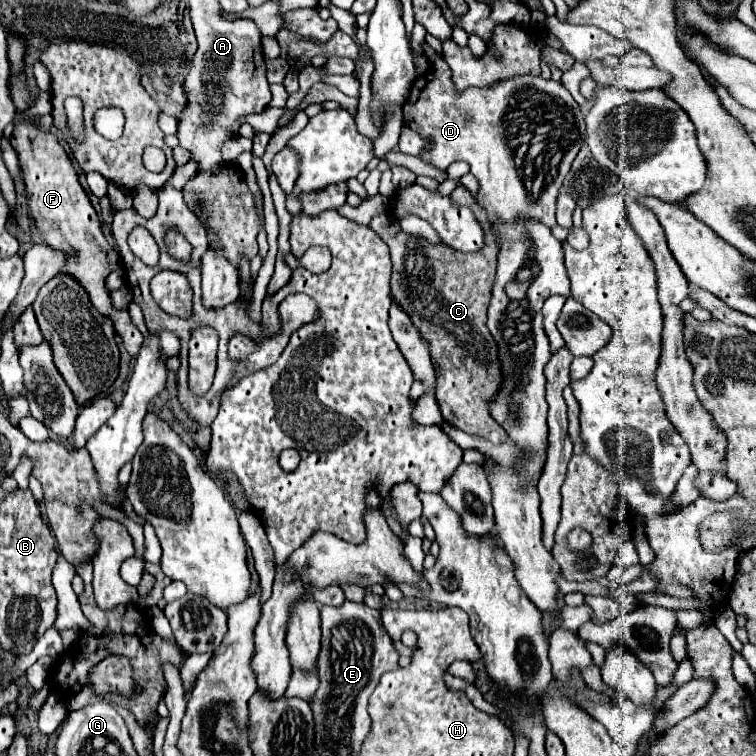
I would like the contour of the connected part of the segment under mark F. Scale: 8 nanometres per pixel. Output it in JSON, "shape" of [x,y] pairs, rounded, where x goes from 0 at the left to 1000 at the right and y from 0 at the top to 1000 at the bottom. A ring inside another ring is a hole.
{"shape":[[[29,156],[21,161],[13,190],[24,201],[26,220],[32,228],[32,243],[37,254],[37,272],[40,283],[48,291],[50,304],[56,307],[56,315],[63,325],[85,331],[93,336],[90,352],[85,360],[95,362],[108,373],[108,378],[116,384],[122,402],[135,410],[135,415],[143,415],[151,423],[153,439],[164,450],[164,460],[169,463],[172,471],[180,471],[185,458],[188,458],[188,442],[185,437],[175,429],[169,413],[159,413],[148,407],[146,399],[146,386],[138,378],[138,368],[148,357],[159,357],[161,339],[151,331],[151,325],[143,323],[132,304],[132,291],[130,283],[114,257],[114,251],[106,246],[103,228],[95,220],[93,206],[87,204],[85,193],[77,188],[77,183],[69,175],[58,175],[45,156]]]}

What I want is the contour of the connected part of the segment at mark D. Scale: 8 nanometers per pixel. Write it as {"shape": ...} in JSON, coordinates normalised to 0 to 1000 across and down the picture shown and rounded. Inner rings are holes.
{"shape":[[[566,56],[558,58],[563,77],[569,79],[566,98],[550,103],[542,127],[534,138],[534,161],[566,185],[563,198],[556,204],[556,212],[590,225],[601,212],[616,212],[622,228],[635,241],[635,257],[630,265],[643,275],[646,291],[680,291],[680,288],[714,288],[728,302],[735,299],[735,265],[738,251],[754,228],[754,220],[775,188],[775,159],[770,143],[757,130],[743,108],[730,103],[720,106],[714,98],[690,98],[672,106],[659,106],[643,116],[616,116],[603,119],[598,108],[598,93],[587,79],[587,71],[579,71]]]}

